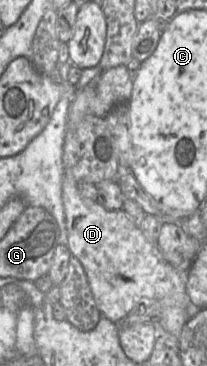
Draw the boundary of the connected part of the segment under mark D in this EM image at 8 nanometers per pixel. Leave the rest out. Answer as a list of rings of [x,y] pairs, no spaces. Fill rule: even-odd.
[[[64,173],[62,201],[68,249],[84,268],[95,303],[101,313],[120,323],[142,298],[156,299],[162,306],[162,329],[179,339],[188,321],[191,303],[186,291],[187,272],[179,271],[163,257],[157,243],[145,237],[123,209],[108,210],[97,201],[83,199],[78,183]]]

